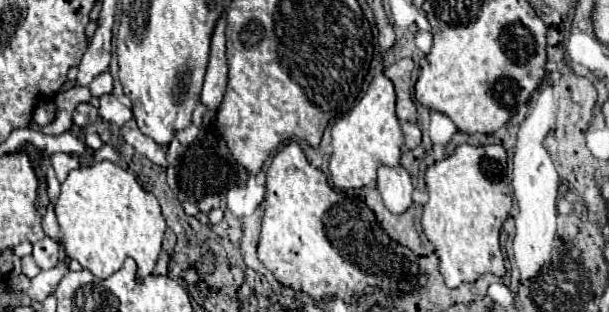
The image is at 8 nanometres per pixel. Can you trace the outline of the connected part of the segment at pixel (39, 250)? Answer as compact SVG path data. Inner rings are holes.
M44 237L42 241L34 243L32 255L40 269L52 269L58 265L58 243L52 241L50 237Z

